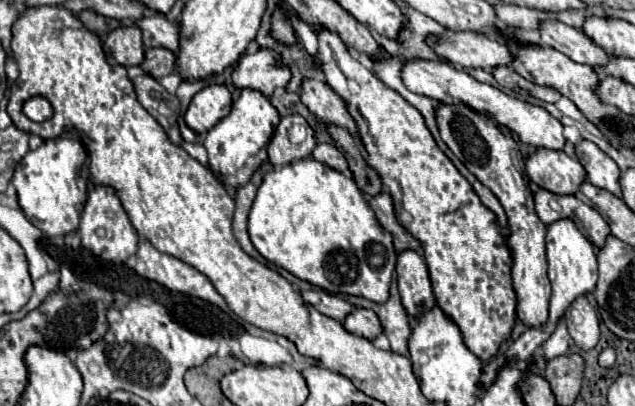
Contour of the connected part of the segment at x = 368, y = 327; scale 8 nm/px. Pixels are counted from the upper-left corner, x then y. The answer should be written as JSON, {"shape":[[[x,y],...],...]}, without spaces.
{"shape":[[[353,309],[345,317],[343,327],[349,333],[359,335],[359,337],[365,337],[365,339],[375,339],[381,333],[379,319],[375,317],[375,313],[371,313],[371,309]]]}

